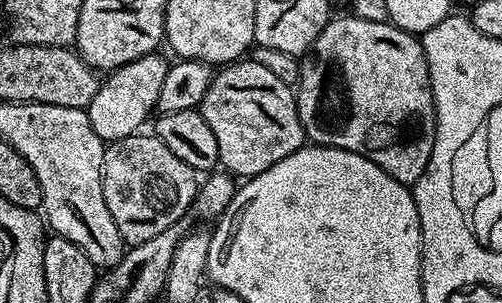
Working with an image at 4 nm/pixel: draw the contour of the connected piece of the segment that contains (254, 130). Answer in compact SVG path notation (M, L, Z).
M252 59L224 65L212 76L201 112L217 138L219 165L239 179L256 177L305 144L292 86L277 79L267 67Z

